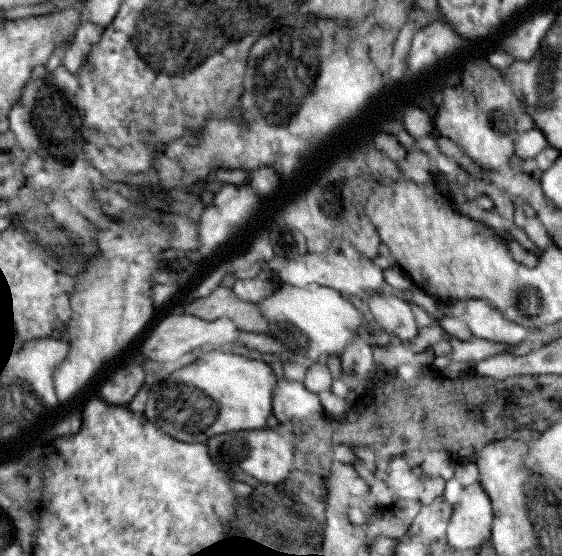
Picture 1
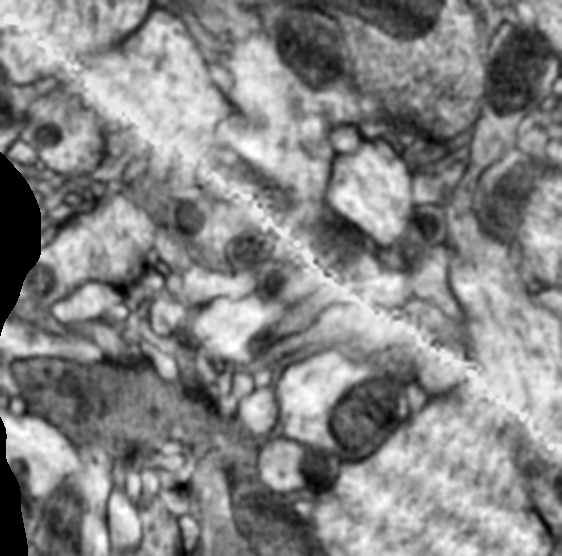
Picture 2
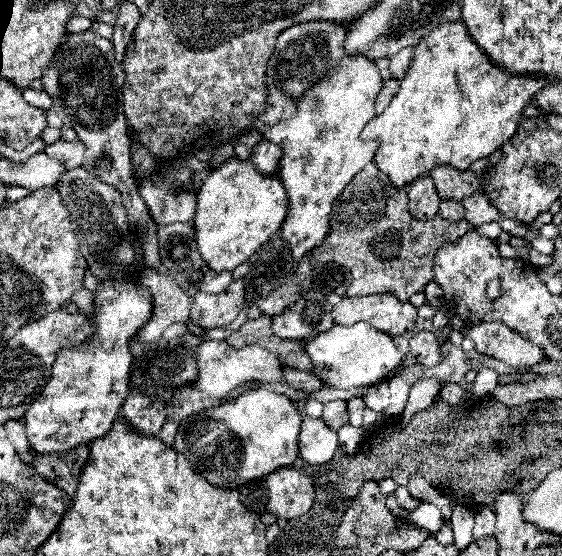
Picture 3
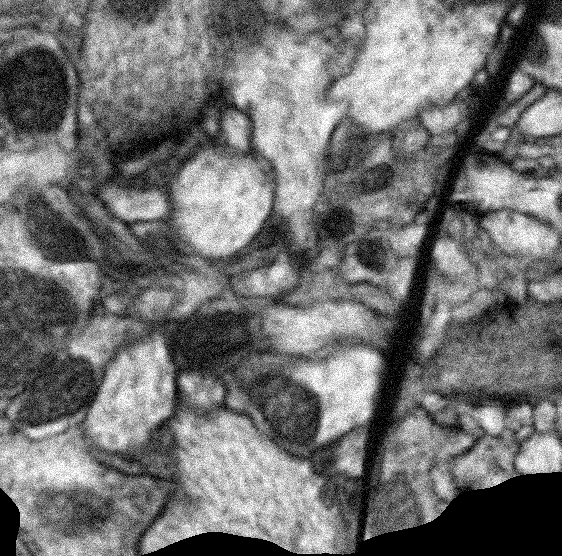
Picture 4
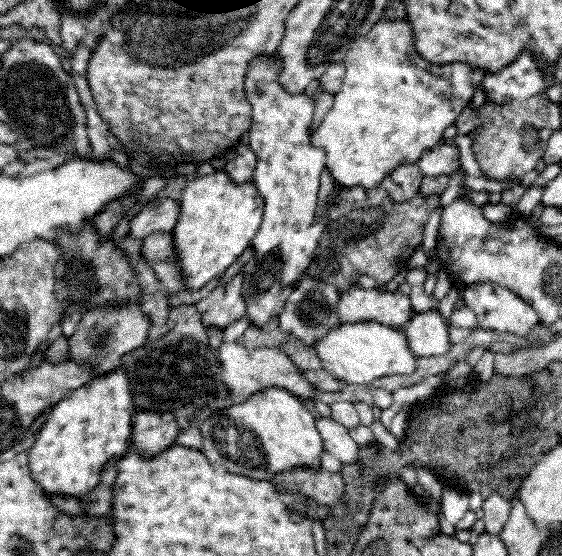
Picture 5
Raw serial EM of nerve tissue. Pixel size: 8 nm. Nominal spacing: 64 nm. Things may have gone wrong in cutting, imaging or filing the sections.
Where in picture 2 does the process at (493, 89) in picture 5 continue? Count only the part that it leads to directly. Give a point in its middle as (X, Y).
(23, 61)

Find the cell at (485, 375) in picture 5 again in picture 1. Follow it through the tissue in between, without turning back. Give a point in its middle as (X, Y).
(462, 352)

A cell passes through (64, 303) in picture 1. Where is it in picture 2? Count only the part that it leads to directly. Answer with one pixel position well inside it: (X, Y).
(526, 272)

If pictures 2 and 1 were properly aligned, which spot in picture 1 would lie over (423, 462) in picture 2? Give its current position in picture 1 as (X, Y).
(132, 464)

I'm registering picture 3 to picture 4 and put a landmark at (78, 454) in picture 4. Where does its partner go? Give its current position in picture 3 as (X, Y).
(11, 450)

